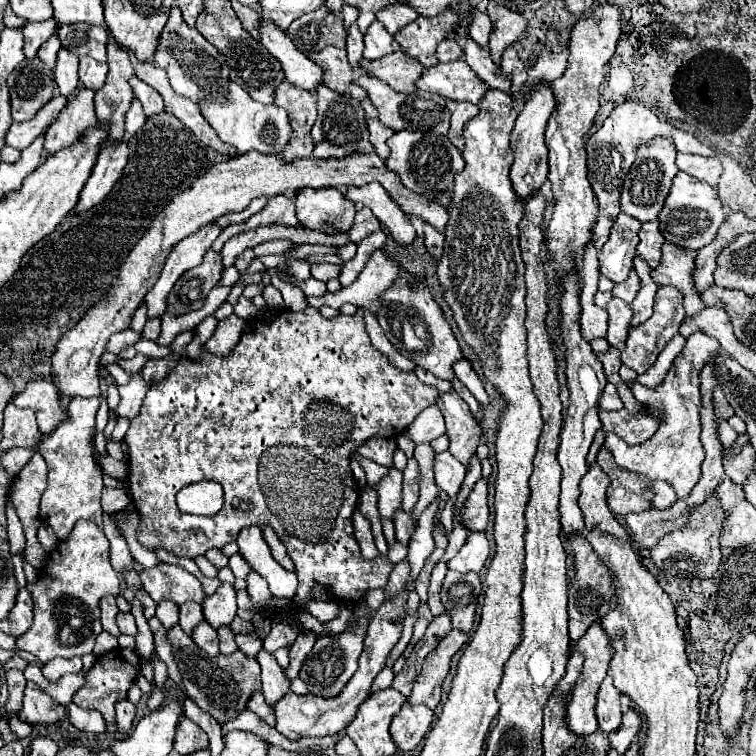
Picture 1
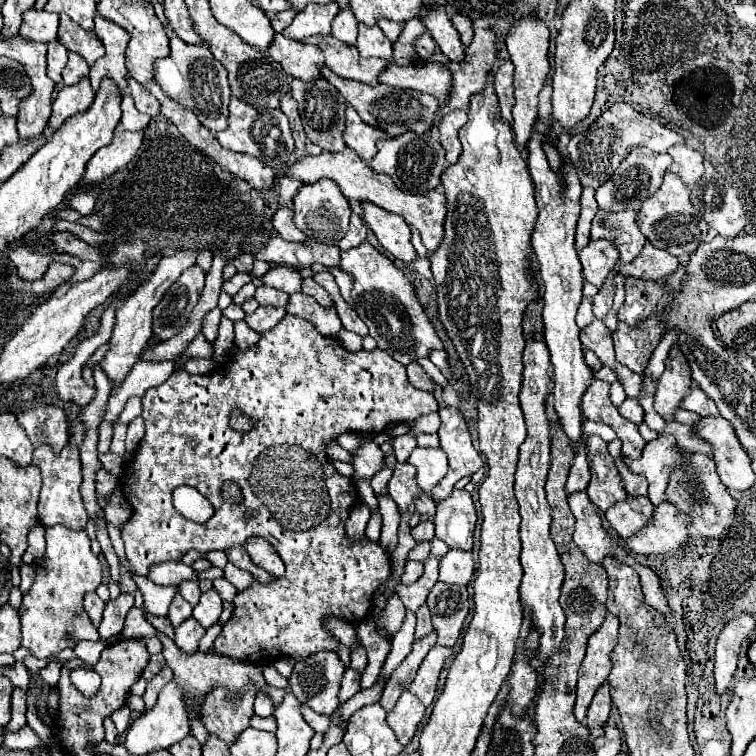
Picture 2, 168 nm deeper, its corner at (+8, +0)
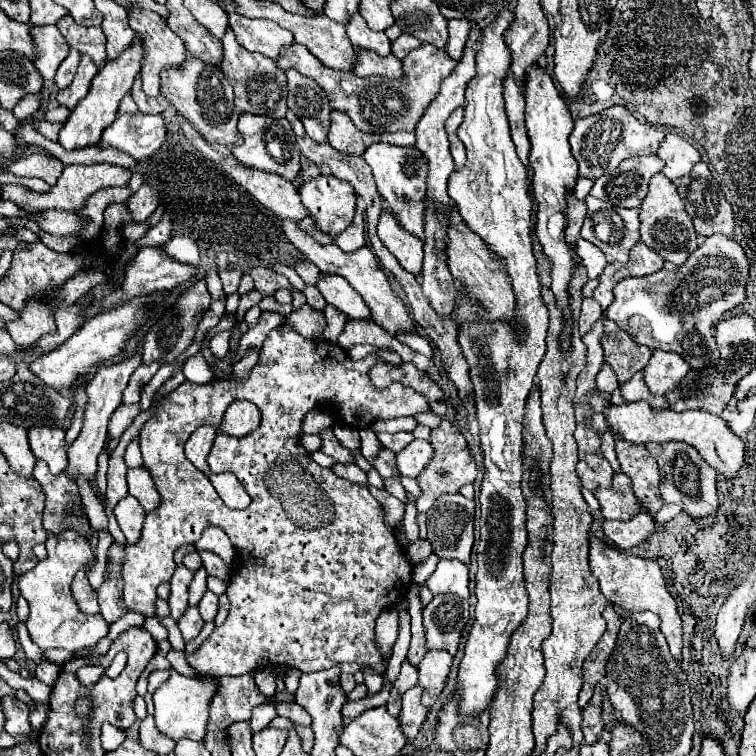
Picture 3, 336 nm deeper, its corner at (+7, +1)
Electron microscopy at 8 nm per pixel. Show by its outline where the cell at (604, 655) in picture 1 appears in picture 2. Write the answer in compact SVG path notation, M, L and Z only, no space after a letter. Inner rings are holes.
M608 614L604 624L588 638L586 656L580 664L578 672L578 688L576 688L576 704L574 716L578 722L584 724L586 710L598 690L598 686L608 678L612 670L610 652L618 642L618 618Z

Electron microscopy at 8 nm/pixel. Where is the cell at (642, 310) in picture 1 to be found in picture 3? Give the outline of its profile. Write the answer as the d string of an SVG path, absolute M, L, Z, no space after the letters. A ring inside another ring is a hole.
M711 235L674 270L661 269L653 275L621 279L613 289L615 301L607 307L605 315L625 329L639 345L675 351L693 369L717 365L719 349L711 335L713 325L717 325L717 307L723 307L723 313L727 313L745 301L747 273L749 261L743 247L731 237ZM673 272L678 279L673 279Z

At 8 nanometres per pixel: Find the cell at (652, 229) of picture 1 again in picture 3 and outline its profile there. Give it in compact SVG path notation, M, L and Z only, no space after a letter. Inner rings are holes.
M589 195L585 203L587 203L587 215L581 227L581 237L595 243L595 247L599 247L607 255L609 261L625 263L629 259L631 247L639 241L639 209L613 207L609 203L595 199L593 195Z

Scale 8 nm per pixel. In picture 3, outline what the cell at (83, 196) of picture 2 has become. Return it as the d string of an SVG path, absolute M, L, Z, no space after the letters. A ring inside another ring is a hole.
M99 163L99 165L67 165L57 181L55 187L51 187L49 193L35 193L29 191L27 187L21 185L3 185L1 187L1 199L9 199L13 203L17 203L23 209L39 209L39 211L47 211L47 209L65 209L65 211L79 211L87 197L93 195L99 189L105 187L123 187L127 185L131 179L131 171L123 169L123 167L115 167L115 165L107 165L107 163Z

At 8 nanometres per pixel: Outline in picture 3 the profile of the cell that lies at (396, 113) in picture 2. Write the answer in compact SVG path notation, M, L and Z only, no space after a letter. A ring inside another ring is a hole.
M293 43L289 47L283 47L279 53L279 59L275 61L279 69L287 71L289 67L297 69L305 77L311 77L321 85L321 89L327 93L327 99L331 103L331 109L349 113L353 125L357 125L363 133L395 133L395 131L415 131L419 119L423 117L429 103L437 97L441 81L453 73L455 61L435 45L423 43L417 49L413 49L403 59L403 79L385 79L385 77L367 77L367 85L363 77L357 77L353 71L337 71L323 65L317 57L313 57L307 47Z

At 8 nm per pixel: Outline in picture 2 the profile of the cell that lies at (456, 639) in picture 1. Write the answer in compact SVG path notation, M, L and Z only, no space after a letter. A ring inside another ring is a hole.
M434 644L428 652L428 656L424 658L422 666L418 668L418 674L416 678L412 680L412 684L408 686L408 690L412 694L418 696L418 700L424 704L424 706L430 706L434 696L436 696L436 684L438 684L438 676L440 676L440 670L444 666L444 662L452 656L452 648L446 648L446 646L438 646Z

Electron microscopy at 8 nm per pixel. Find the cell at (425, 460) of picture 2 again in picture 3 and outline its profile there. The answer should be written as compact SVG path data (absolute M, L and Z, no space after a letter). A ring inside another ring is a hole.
M413 439L405 449L397 453L397 469L405 477L417 477L425 469L431 457L433 457L433 447L429 445L429 441Z

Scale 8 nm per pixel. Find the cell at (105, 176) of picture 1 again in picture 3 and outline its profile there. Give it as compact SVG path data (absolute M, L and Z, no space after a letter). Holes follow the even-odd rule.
M131 113L131 115L117 115L117 121L111 123L99 141L101 147L117 147L125 153L129 153L135 159L145 159L153 153L157 153L167 137L167 127L161 115L145 115L145 113Z

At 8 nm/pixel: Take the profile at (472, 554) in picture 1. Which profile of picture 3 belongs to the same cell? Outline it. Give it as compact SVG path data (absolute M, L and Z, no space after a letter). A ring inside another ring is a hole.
M441 559L437 563L437 569L433 575L425 581L429 591L433 595L443 595L443 593L453 593L457 597L467 599L469 597L469 571L467 565L463 565L457 559Z

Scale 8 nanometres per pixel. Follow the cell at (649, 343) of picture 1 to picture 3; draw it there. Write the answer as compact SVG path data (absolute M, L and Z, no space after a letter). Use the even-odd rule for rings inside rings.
M605 319L601 345L605 353L605 363L615 371L619 383L631 379L633 373L641 371L653 353L651 349L637 345L629 333L621 331L609 319Z

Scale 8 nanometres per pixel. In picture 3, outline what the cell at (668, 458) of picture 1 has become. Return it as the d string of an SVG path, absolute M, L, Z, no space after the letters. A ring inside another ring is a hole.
M653 351L649 365L643 369L643 381L651 393L665 395L667 391L675 389L675 385L685 377L687 371L689 365L681 355Z

